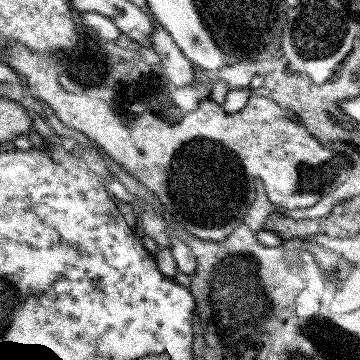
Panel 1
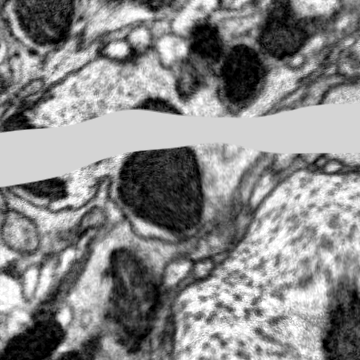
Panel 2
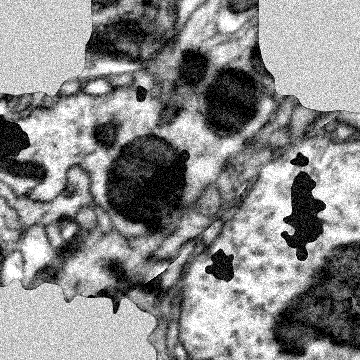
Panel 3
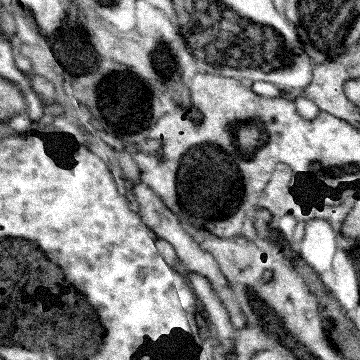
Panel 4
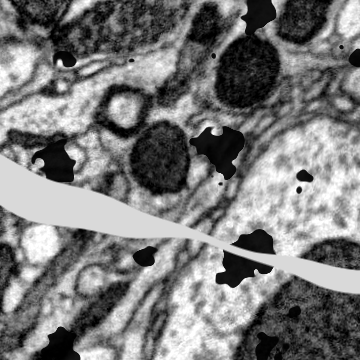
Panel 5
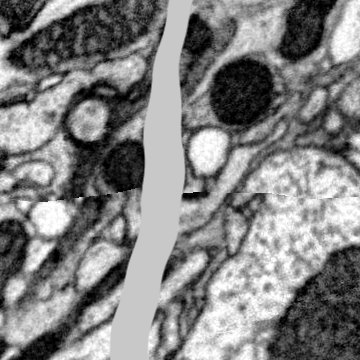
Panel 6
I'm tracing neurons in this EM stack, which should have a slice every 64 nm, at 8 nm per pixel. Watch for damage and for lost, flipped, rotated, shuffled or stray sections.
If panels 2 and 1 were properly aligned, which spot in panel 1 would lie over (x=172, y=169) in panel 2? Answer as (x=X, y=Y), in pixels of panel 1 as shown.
(x=196, y=167)

